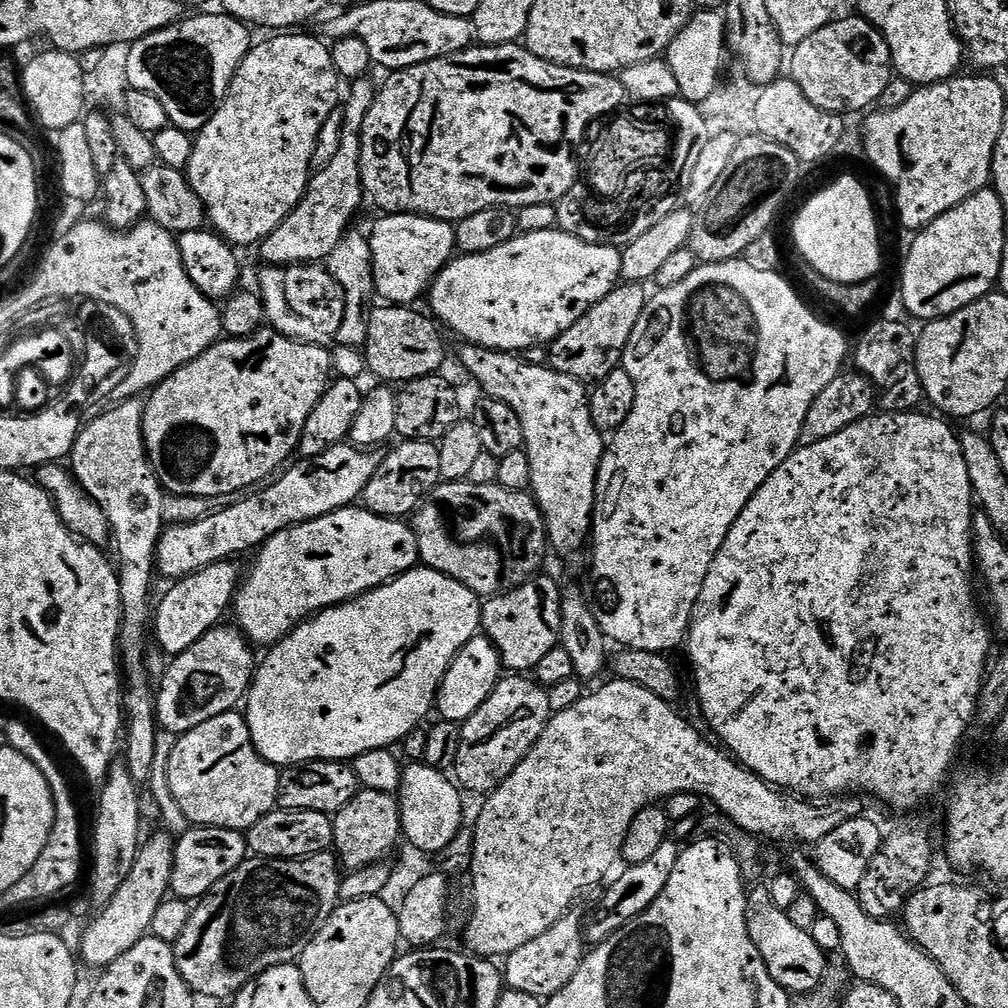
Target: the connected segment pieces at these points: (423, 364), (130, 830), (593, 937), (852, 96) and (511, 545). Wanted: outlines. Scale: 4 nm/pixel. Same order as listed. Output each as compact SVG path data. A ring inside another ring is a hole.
M412 306L373 307L370 330L366 334L362 353L367 371L377 376L377 381L392 386L403 386L423 376L435 376L444 364L442 328L431 315L423 316Z
M113 763L102 781L100 813L96 816L96 829L92 832L92 900L102 909L118 894L122 882L134 866L134 858L142 843L140 836L140 792L138 782L130 778L127 763Z
M670 838L666 842L662 842L661 848L655 854L653 854L653 856L651 856L648 861L646 861L646 862L638 862L637 864L629 864L629 865L627 865L627 867L625 867L623 869L625 871L624 876L618 877L617 880L614 881L613 884L609 886L608 893L605 894L604 901L602 901L601 904L600 904L600 917L598 917L597 920L594 921L592 925L590 925L590 926L587 925L587 928L586 928L586 940L587 940L587 943L589 945L592 945L592 946L600 944L610 934L614 934L622 926L626 926L626 922L630 922L634 918L638 918L638 914L642 914L645 910L647 910L647 908L649 906L651 906L652 903L654 902L654 898L658 898L658 894L662 894L662 890L666 890L666 882L670 882L670 873L673 872L674 866L678 862L678 858L680 857L681 851L682 851L681 845L679 843L677 843L677 841L675 839Z
M859 14L845 20L836 18L793 47L790 68L791 64L790 79L802 88L802 94L806 94L814 106L837 114L871 109L879 101L882 90L886 90L886 82L894 78L892 55L884 33Z
M441 482L428 493L426 499L416 509L411 517L412 533L416 535L418 550L420 551L419 563L426 568L432 568L435 572L446 574L462 586L466 586L475 596L489 598L499 595L503 592L514 591L516 587L522 586L532 577L541 571L544 564L544 555L550 552L548 543L548 532L544 529L544 515L540 513L540 508L536 505L535 499L527 491L516 491L514 489L504 488L497 482L491 484L472 484L473 482Z

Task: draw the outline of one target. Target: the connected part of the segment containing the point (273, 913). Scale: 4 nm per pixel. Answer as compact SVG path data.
M333 851L319 852L313 856L305 856L302 860L265 860L263 858L249 858L243 860L222 882L218 882L207 894L195 901L190 922L182 929L182 934L178 934L174 951L176 953L176 965L182 974L184 981L188 983L189 988L197 997L213 996L216 1000L231 1001L238 993L244 989L250 981L256 979L258 974L270 970L274 966L291 964L299 961L301 954L310 946L310 942L318 934L318 930L328 921L330 914L340 902L340 881L342 879L342 866L339 857Z

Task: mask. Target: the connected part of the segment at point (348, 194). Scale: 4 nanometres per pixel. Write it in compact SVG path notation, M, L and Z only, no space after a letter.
M365 78L362 80L353 80L351 81L350 87L352 88L348 92L348 101L343 101L342 104L342 111L343 111L343 124L341 126L341 140L340 145L338 146L338 152L334 155L334 158L330 159L330 162L324 168L319 169L309 179L308 181L308 189L304 192L303 198L298 202L298 206L296 209L291 212L288 217L282 223L279 224L276 229L270 235L268 235L264 240L260 241L258 245L258 251L260 251L260 256L262 258L261 261L265 265L303 265L305 262L324 262L327 261L328 255L333 252L336 248L336 245L340 243L341 240L344 239L344 233L349 231L350 225L348 224L352 220L352 215L355 214L356 211L360 208L360 203L365 203L366 200L366 193L364 191L364 183L360 181L360 135L362 134L362 130L364 129L364 123L366 122L366 114L370 114L370 106L374 106L374 98L376 97L378 88L377 85L374 83L371 84L371 79Z

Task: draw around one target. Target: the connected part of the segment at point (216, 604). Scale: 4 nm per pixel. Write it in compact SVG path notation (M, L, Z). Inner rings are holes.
M220 560L217 564L206 566L197 572L191 572L189 576L184 576L181 580L175 581L171 585L172 589L165 594L154 608L154 640L160 643L160 648L164 652L168 652L169 657L182 654L186 650L190 650L190 646L194 646L194 642L198 642L198 638L202 638L202 634L206 634L211 628L217 627L221 623L220 620L224 616L224 611L229 611L230 605L234 600L234 593L242 579L242 568L236 565L232 560Z

